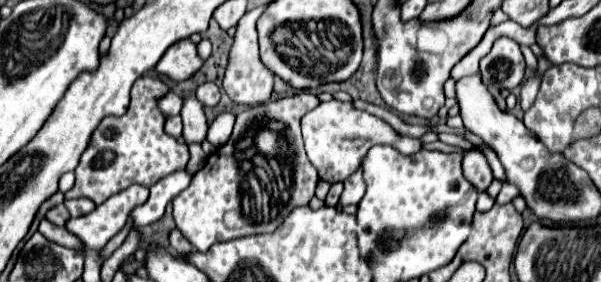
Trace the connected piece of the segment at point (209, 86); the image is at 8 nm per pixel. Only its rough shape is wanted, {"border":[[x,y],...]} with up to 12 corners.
{"border":[[202,83],[196,97],[202,105],[216,105],[220,89],[214,83]]}

